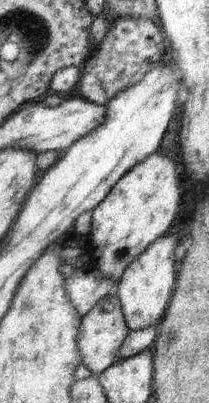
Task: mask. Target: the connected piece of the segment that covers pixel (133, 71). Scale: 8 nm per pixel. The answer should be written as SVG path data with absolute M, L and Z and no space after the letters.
M144 19L111 20L103 43L95 47L81 66L79 92L97 105L107 105L121 90L138 84L151 68L166 54L165 36L150 21Z

